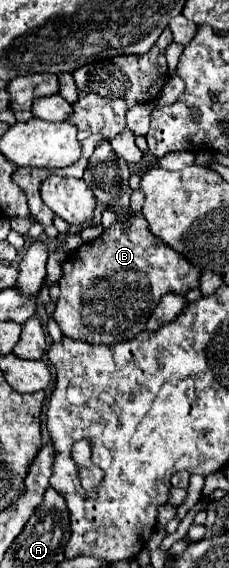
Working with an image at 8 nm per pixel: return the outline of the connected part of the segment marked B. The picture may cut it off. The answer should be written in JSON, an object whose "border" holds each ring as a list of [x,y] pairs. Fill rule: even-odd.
{"border":[[[133,216],[129,220],[117,220],[97,240],[85,242],[67,258],[67,262],[63,264],[61,296],[57,300],[53,318],[67,338],[85,340],[89,344],[117,344],[131,340],[145,330],[145,320],[151,316],[153,308],[157,308],[157,302],[163,294],[187,294],[197,286],[199,272],[181,254],[157,240],[157,236],[149,232],[143,216]]]}

